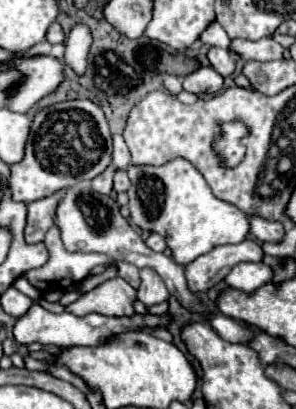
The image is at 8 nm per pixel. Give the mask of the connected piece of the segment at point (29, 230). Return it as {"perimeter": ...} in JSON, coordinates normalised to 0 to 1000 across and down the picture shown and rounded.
{"perimeter":[[[223,465],[95,499],[95,543],[81,562],[81,582],[95,597],[128,597],[149,587],[155,562],[182,553],[182,509],[196,504],[196,489],[209,489],[216,474]]]}

